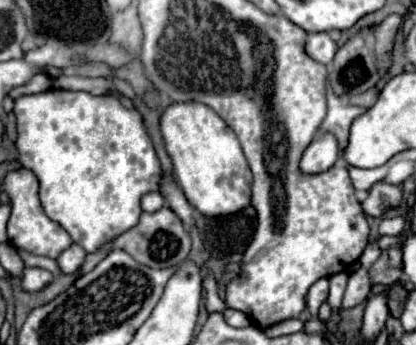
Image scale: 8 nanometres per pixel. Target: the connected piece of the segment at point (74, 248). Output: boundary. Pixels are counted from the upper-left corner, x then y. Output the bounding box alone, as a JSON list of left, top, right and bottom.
[58,244,86,274]

